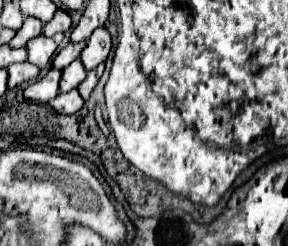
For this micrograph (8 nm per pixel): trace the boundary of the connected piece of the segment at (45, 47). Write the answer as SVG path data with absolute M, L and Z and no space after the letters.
M60 34L58 36L52 36L52 38L46 38L46 36L38 36L34 40L30 40L30 44L26 44L26 50L28 50L28 60L32 64L36 64L38 68L44 68L52 54L56 52L58 44L60 44Z

